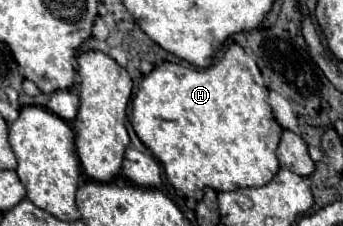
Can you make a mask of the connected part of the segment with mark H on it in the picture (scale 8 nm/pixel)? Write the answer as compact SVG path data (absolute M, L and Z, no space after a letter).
M230 45L224 57L208 69L162 63L144 75L132 98L130 123L140 141L162 163L170 185L182 191L186 197L200 201L202 187L212 187L216 191L260 187L272 181L280 169L276 147L282 135L282 127L274 119L268 105L268 87L264 84L258 65L240 45Z

